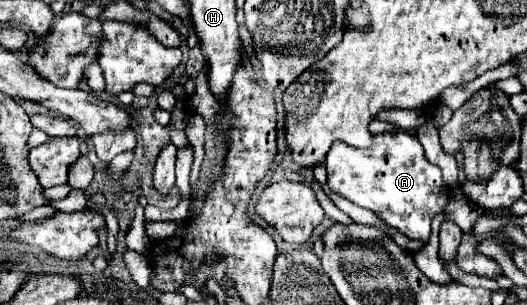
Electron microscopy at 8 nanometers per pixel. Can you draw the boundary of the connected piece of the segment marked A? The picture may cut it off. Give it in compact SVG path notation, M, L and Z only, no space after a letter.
M397 130L397 134L391 134L391 132L377 134L373 148L367 148L367 150L347 146L345 142L333 142L333 146L327 154L327 160L325 160L325 168L327 168L327 184L333 192L337 192L337 194L349 198L351 202L375 212L385 224L397 228L407 238L427 242L429 234L431 234L431 220L437 214L441 214L449 202L451 190L443 182L439 166L433 166L425 158L423 146L419 144L419 140L403 130Z

